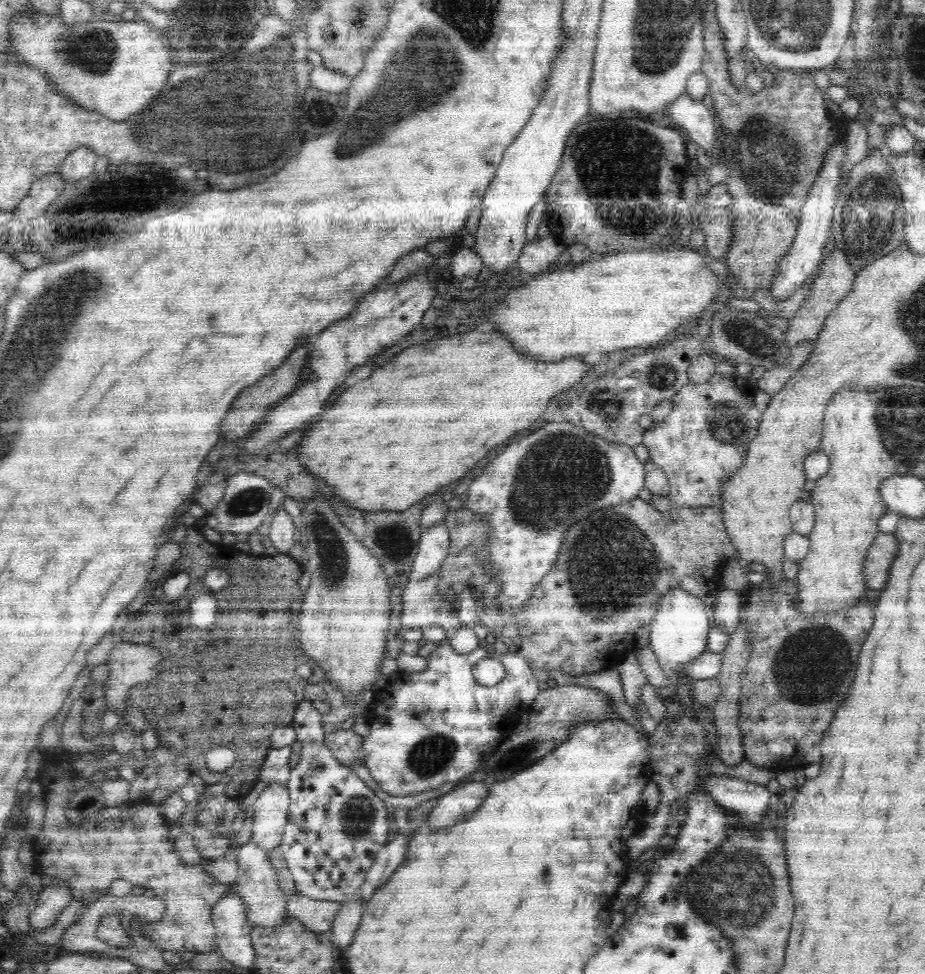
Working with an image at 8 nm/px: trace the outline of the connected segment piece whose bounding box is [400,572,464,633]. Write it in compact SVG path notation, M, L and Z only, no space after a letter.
M438 572L424 580L412 580L406 585L401 596L400 615L404 631L438 625L450 633L464 625L441 600L441 586Z

